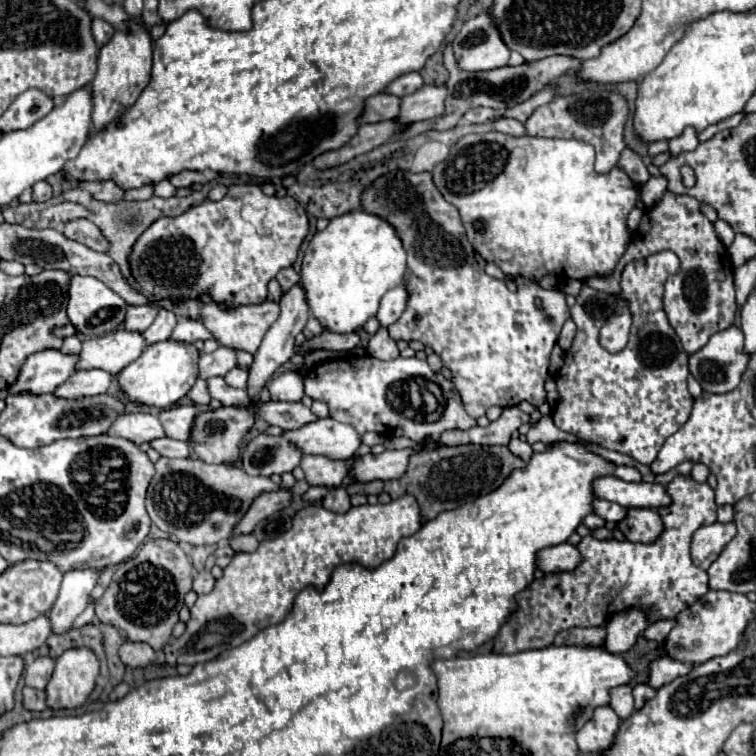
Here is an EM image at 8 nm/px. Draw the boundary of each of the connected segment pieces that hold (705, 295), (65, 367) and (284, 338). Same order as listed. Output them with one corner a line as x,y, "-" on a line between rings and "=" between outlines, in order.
667,190
659,202
645,210
635,234
631,236
631,244
621,256
615,270
607,276
591,276
591,288
617,294
621,270
627,262
647,258
663,250
675,252
681,262
679,272
675,276
669,276
669,280
665,282
665,312
671,328
677,332
683,344
683,350
687,354
695,354
715,332
729,328
737,312
729,252
715,234
713,222
709,222
707,216
699,210
699,202
695,198
679,196
=
55,348
35,352
25,360
19,378
9,388
9,392
19,392
19,390
29,390
33,394
55,392
55,388
75,372
77,362
79,354
67,354
=
297,282
293,288
289,288
287,292
283,292
283,296
281,296
281,316
269,328
269,332
265,334
259,350
255,352
255,360
253,360
251,368
249,368
249,386
247,386
247,390
249,390
249,394
253,398
259,398
261,388
267,384
267,380
273,376
273,372
295,354
295,350
293,350
295,336
303,330
307,318
309,318
309,304
307,304
305,290
303,290
301,282

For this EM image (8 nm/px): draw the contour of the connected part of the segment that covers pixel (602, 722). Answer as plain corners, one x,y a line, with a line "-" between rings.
609,706
597,708
593,720
589,720
577,732
579,750
585,752
585,754
605,752
613,744
617,728
619,728
619,716

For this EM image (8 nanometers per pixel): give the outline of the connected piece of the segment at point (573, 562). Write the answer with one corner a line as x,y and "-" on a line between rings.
563,542
551,548
545,548
539,552
539,560
537,566
539,570
547,572
547,574
555,574
555,572
571,572
581,564
581,556
577,546

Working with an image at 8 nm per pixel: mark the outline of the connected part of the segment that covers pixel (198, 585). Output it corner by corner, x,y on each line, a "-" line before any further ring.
209,570
199,572
197,578
193,580
193,590
195,590
197,594
207,594
207,592
213,590
213,586
215,586
215,578
211,576

